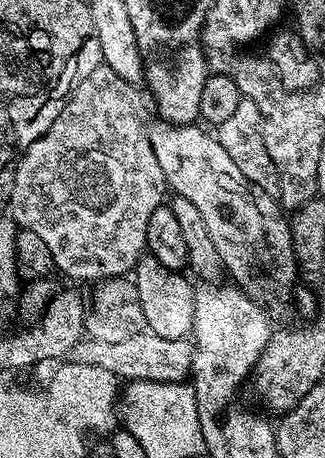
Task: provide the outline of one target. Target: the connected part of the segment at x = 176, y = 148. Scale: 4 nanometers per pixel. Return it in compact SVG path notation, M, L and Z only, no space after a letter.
M157 120L149 124L150 147L154 147L154 155L158 159L158 167L162 167L164 184L175 196L190 199L194 207L198 207L202 220L206 222L206 231L210 235L210 243L214 243L214 251L218 251L220 263L225 274L228 273L236 288L263 305L269 311L288 309L292 303L292 293L298 284L296 256L292 246L292 227L285 210L273 194L262 187L250 183L242 171L230 159L226 147L222 147L219 136L208 133L207 128L199 124L170 125L166 121Z

